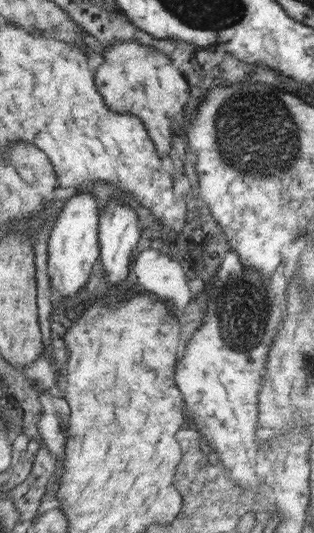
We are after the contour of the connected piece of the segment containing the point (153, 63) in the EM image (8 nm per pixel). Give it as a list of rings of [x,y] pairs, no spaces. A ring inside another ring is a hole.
[[[135,39],[115,41],[103,53],[103,64],[97,68],[95,84],[105,105],[117,113],[131,113],[143,121],[147,133],[154,139],[159,155],[169,155],[169,140],[173,126],[183,128],[183,108],[189,100],[189,84],[183,80],[181,70],[165,56],[163,51],[143,45]]]

